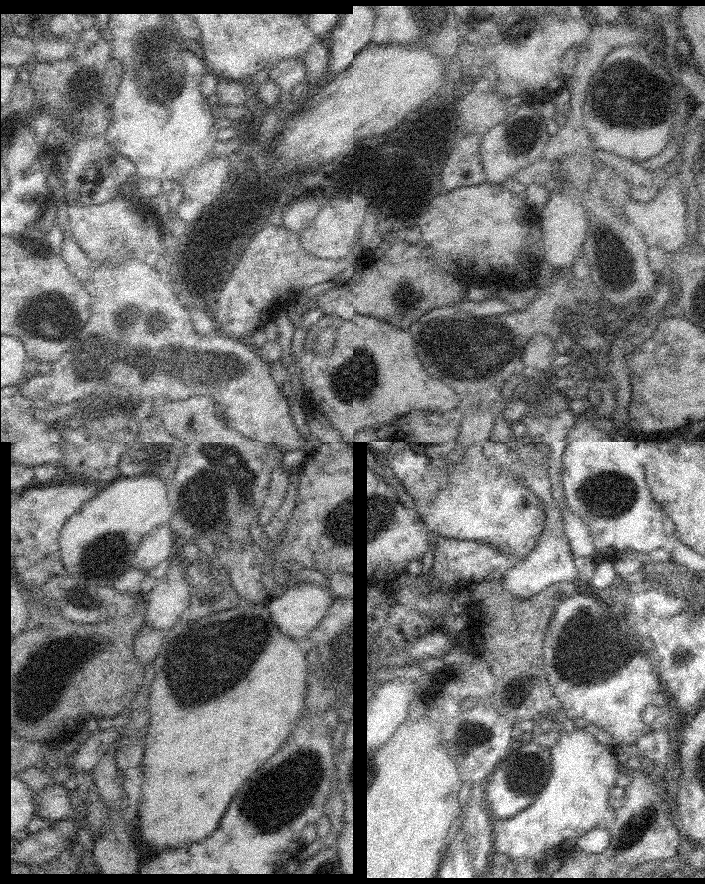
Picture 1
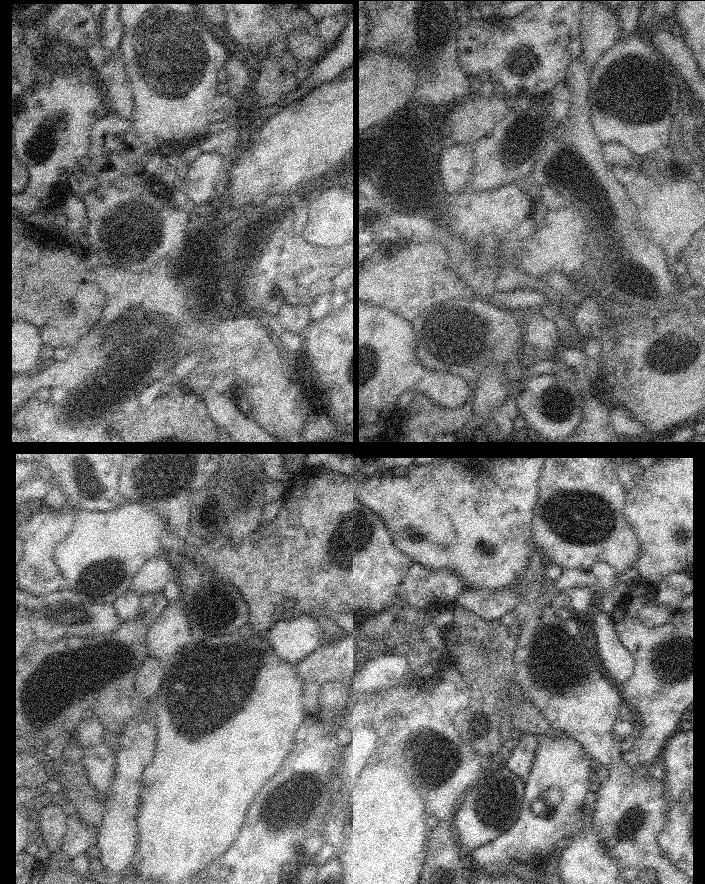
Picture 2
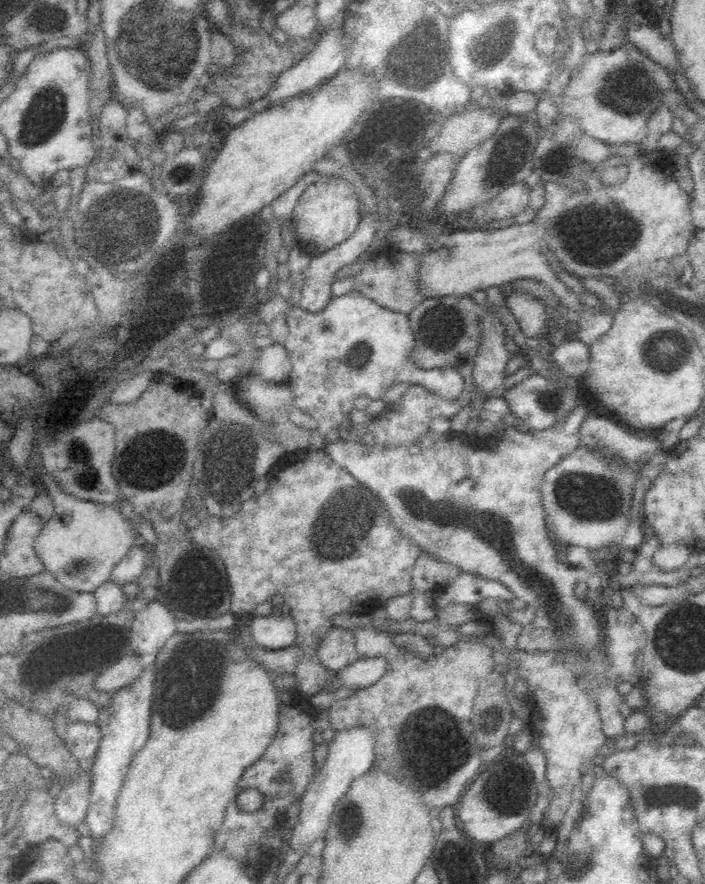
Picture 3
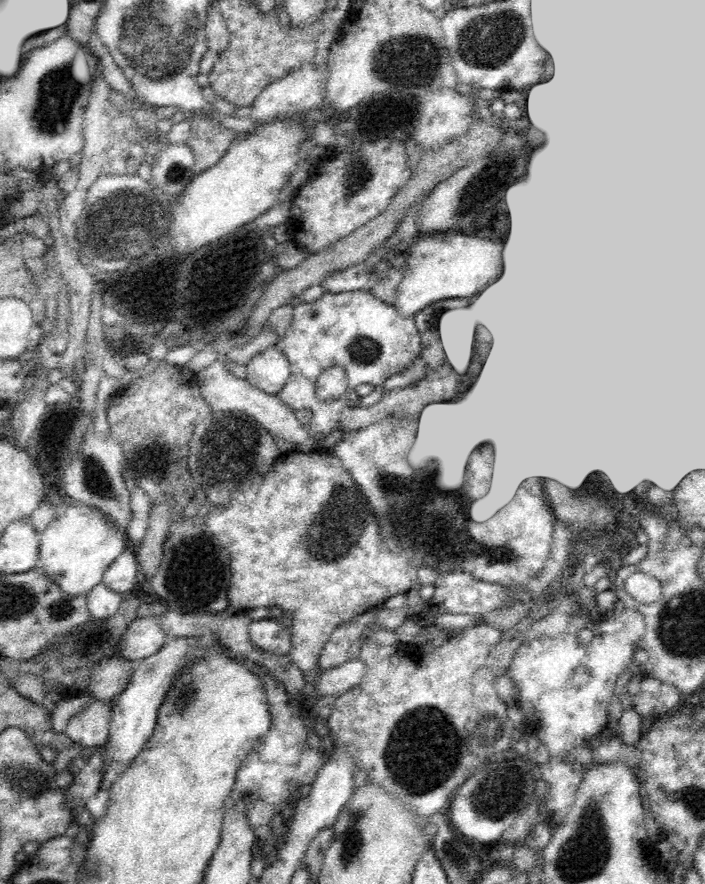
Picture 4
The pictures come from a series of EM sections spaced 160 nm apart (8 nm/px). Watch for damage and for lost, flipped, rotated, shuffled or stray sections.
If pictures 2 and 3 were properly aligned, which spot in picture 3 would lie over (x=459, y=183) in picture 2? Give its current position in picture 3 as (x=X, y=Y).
(x=453, y=182)

